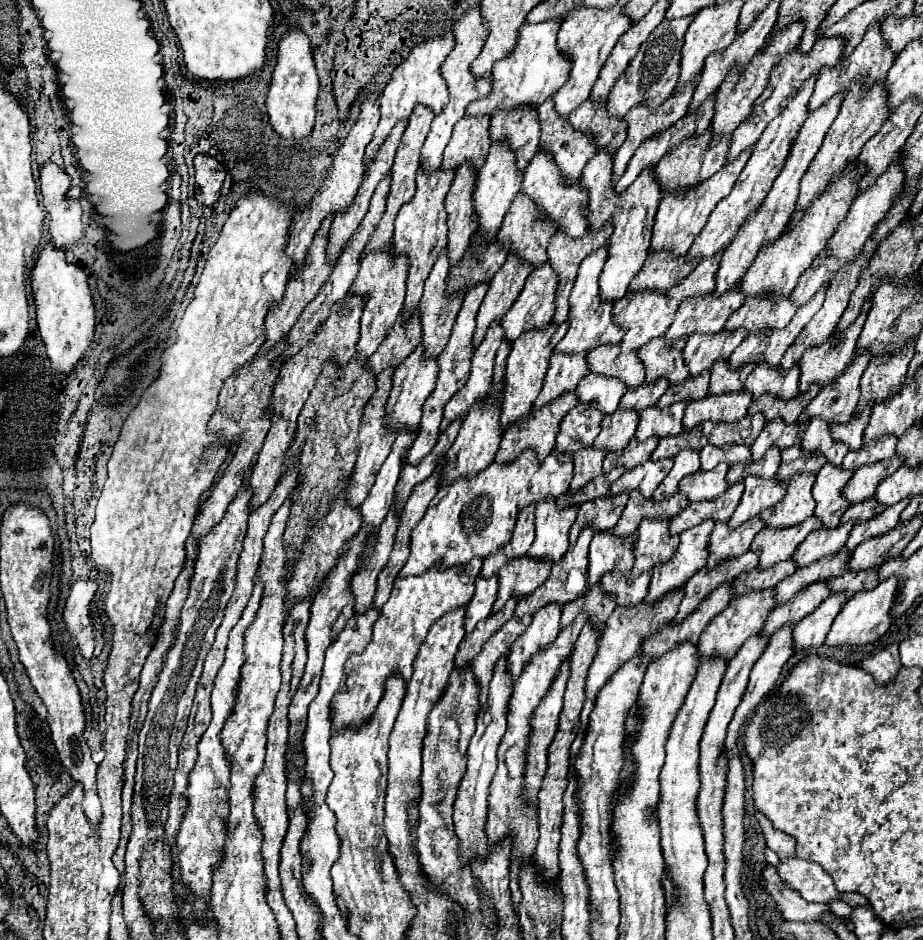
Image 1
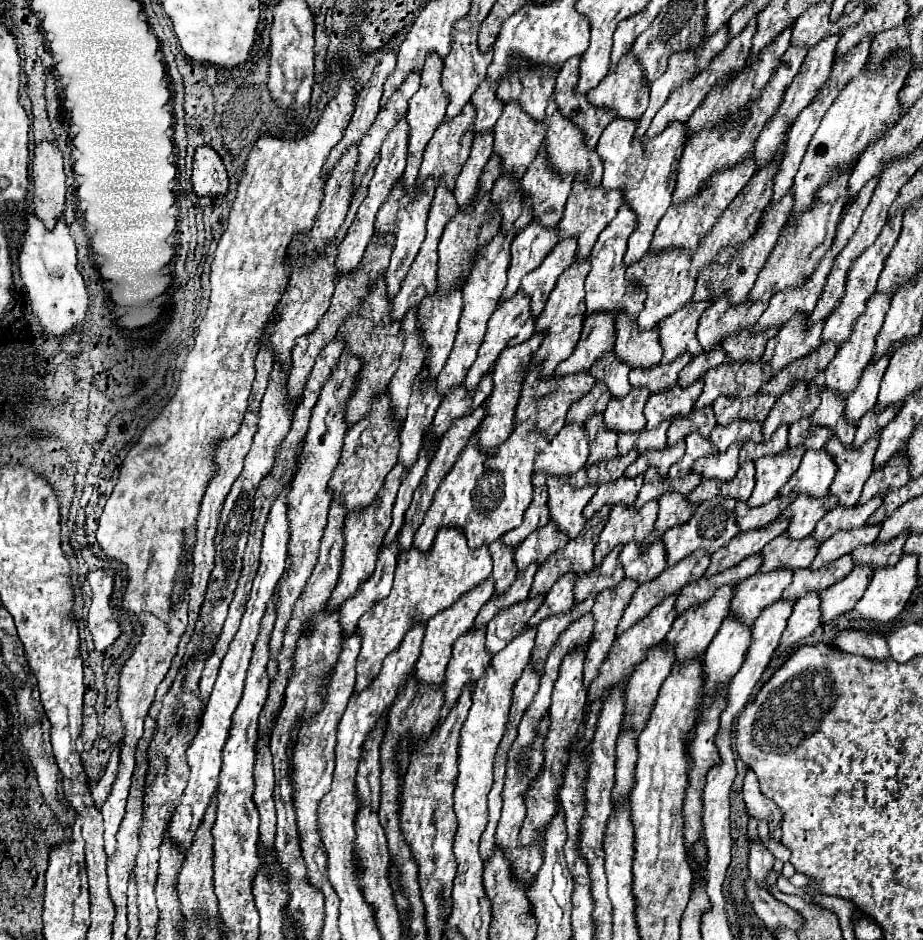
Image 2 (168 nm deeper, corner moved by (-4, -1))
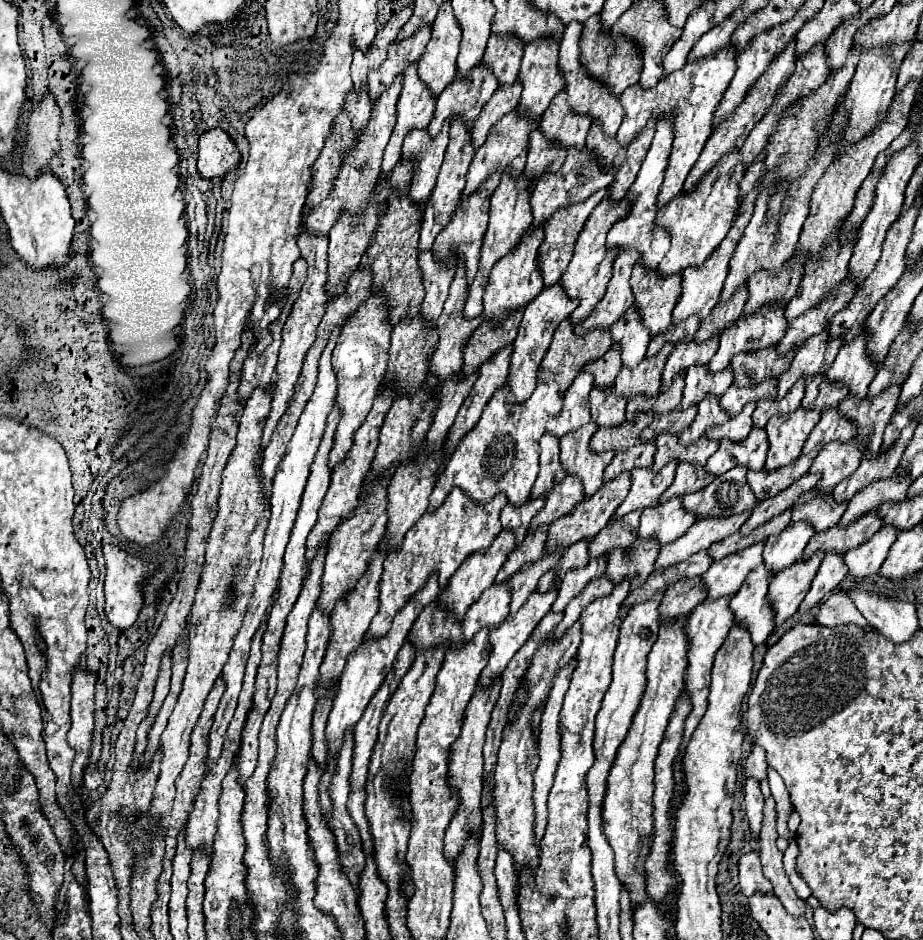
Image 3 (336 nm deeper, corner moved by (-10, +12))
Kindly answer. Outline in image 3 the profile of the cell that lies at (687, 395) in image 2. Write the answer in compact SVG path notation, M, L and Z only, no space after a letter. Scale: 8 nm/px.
M690 340L690 344L676 344L674 352L668 356L664 374L662 374L662 390L666 390L674 378L674 374L694 366L694 364L708 364L710 358L718 350L718 340L706 340L706 344L698 344Z

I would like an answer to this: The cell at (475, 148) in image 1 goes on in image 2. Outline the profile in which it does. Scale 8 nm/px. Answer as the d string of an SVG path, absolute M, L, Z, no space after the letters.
M484 81L484 83L478 87L478 91L472 95L470 103L472 103L474 109L476 109L474 135L480 135L480 133L490 131L490 129L496 125L496 121L498 121L502 109L504 109L504 105L496 99L496 89L494 89L494 85L488 83L488 81Z

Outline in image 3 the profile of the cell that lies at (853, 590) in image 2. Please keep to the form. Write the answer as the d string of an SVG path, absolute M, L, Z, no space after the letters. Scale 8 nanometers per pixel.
M888 524L882 526L870 540L866 540L866 544L854 548L854 552L846 552L844 560L848 566L848 574L854 578L862 578L878 572L894 540L896 540L896 528Z

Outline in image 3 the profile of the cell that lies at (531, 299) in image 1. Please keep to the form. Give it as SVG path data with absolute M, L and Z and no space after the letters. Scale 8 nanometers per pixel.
M606 190L594 192L594 196L586 198L584 202L574 204L574 208L562 208L562 212L554 212L554 216L548 220L548 224L544 228L546 238L544 238L542 246L540 246L540 256L538 256L538 264L540 264L540 270L542 270L546 286L552 286L552 284L556 284L562 278L562 272L568 268L568 264L570 264L570 260L574 256L574 244L578 240L580 230L584 228L588 216L600 204L600 200L604 198L604 194L606 194Z

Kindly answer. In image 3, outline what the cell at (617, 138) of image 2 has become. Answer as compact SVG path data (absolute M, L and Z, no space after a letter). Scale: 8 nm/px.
M726 44L726 48L718 50L714 56L686 62L684 68L662 78L654 88L642 88L642 84L632 84L630 88L626 88L626 92L622 92L620 102L624 106L624 122L616 134L622 146L630 144L642 132L650 116L660 118L664 112L670 112L670 108L674 110L674 144L662 192L658 196L660 206L680 192L690 168L696 164L708 136L712 134L710 124L714 118L714 108L718 108L722 92L728 88L734 72L736 72L736 48L732 44Z

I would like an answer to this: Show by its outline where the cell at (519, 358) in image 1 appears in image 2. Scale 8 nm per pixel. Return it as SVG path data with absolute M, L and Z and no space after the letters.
M576 261L574 265L570 265L570 269L566 269L556 283L556 289L550 293L544 313L540 313L540 317L536 319L536 329L534 333L544 333L544 341L538 347L536 353L532 353L528 369L536 369L536 365L544 365L544 373L552 375L556 365L564 359L570 357L572 349L576 347L576 341L580 337L582 331L582 323L584 323L584 311L586 311L586 303L584 303L584 279L590 271L590 261Z

